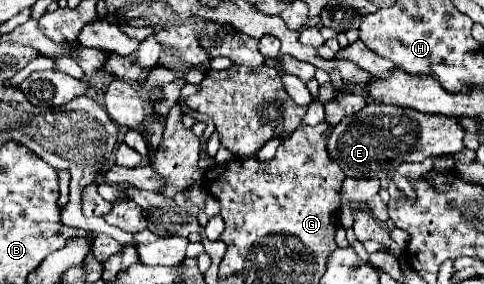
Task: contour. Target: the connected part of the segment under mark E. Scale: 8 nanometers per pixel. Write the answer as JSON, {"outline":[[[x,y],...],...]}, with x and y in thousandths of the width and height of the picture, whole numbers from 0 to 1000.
{"outline":[[[762,359],[750,387],[709,415],[680,458],[676,535],[721,627],[791,627],[808,585],[820,592],[833,570],[874,570],[890,549],[952,535],[957,479],[961,465],[940,415]]]}

